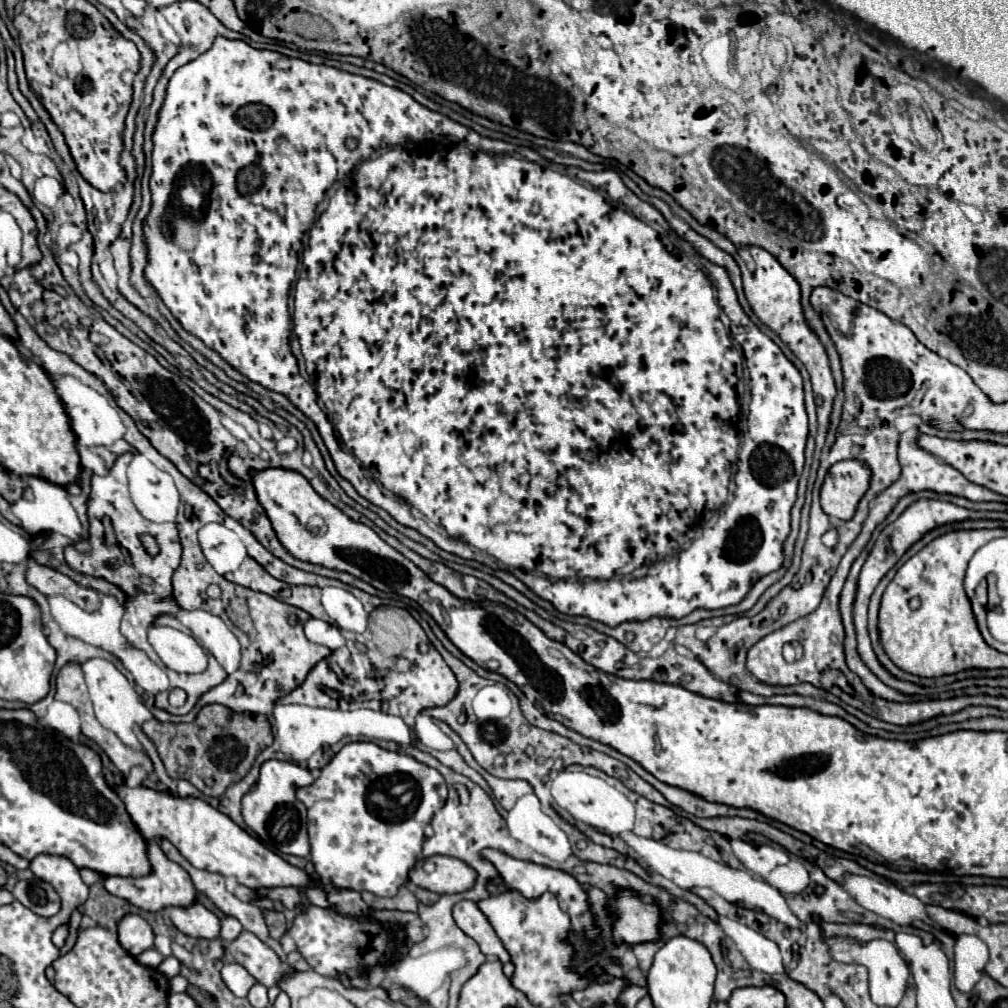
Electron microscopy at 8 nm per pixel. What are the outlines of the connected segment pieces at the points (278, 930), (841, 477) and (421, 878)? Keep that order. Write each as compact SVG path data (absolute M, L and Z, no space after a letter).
M263 910L263 916L265 916L265 922L269 926L269 934L273 940L281 940L281 936L285 934L285 928L287 928L287 920L283 916L283 912L277 912L277 910Z
M843 460L829 468L821 486L821 508L829 518L851 520L857 502L869 488L869 468L857 460Z
M431 856L429 860L433 860L437 868L431 874L427 874L419 862L409 872L411 884L437 892L437 894L457 894L457 892L465 892L473 888L477 880L477 872L463 860L453 858L453 856Z

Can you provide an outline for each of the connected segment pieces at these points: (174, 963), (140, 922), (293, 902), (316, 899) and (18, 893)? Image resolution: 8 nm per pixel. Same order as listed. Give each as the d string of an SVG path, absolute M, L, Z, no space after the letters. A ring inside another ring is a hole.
M175 956L165 958L165 960L163 960L163 962L157 966L157 970L159 970L161 974L165 974L167 978L177 976L177 974L179 974L179 968L181 968L181 962L179 962Z
M137 914L125 916L125 920L119 924L119 942L131 956L139 956L145 950L151 950L153 938L155 936L151 926Z
M285 886L283 888L261 888L259 894L271 898L271 900L281 900L285 908L295 908L301 900L301 892L293 886L287 886L287 888Z
M305 888L303 892L310 903L321 908L328 908L327 894L320 888Z
M19 880L11 892L23 906L39 916L53 916L61 908L61 898L45 880Z

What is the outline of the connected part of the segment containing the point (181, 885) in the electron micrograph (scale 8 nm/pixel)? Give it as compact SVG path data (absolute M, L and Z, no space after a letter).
M149 840L147 842L149 848L149 864L151 864L151 874L147 876L139 876L139 878L121 878L121 876L107 876L105 878L105 888L119 898L125 898L129 904L141 908L141 910L149 910L149 912L159 912L167 906L189 906L195 902L195 888L193 882L189 880L189 874L175 862L171 862L163 850L159 848L157 840Z

